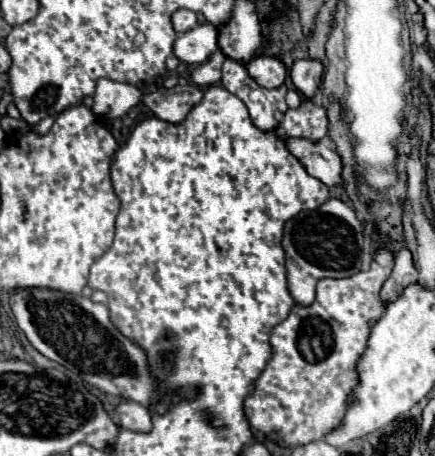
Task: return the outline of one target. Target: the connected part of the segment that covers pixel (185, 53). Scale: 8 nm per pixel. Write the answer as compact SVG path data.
M212 23L196 25L194 29L178 35L174 41L174 55L188 65L200 65L208 61L214 51L218 51L216 35L218 29Z

